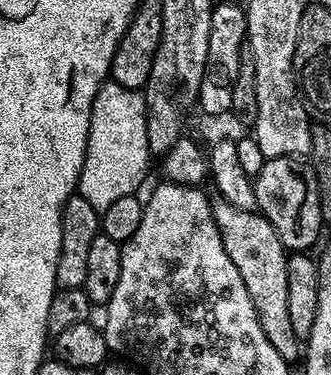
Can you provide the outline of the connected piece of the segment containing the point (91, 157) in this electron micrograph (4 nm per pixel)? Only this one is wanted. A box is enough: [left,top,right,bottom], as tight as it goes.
[78,80,148,214]

